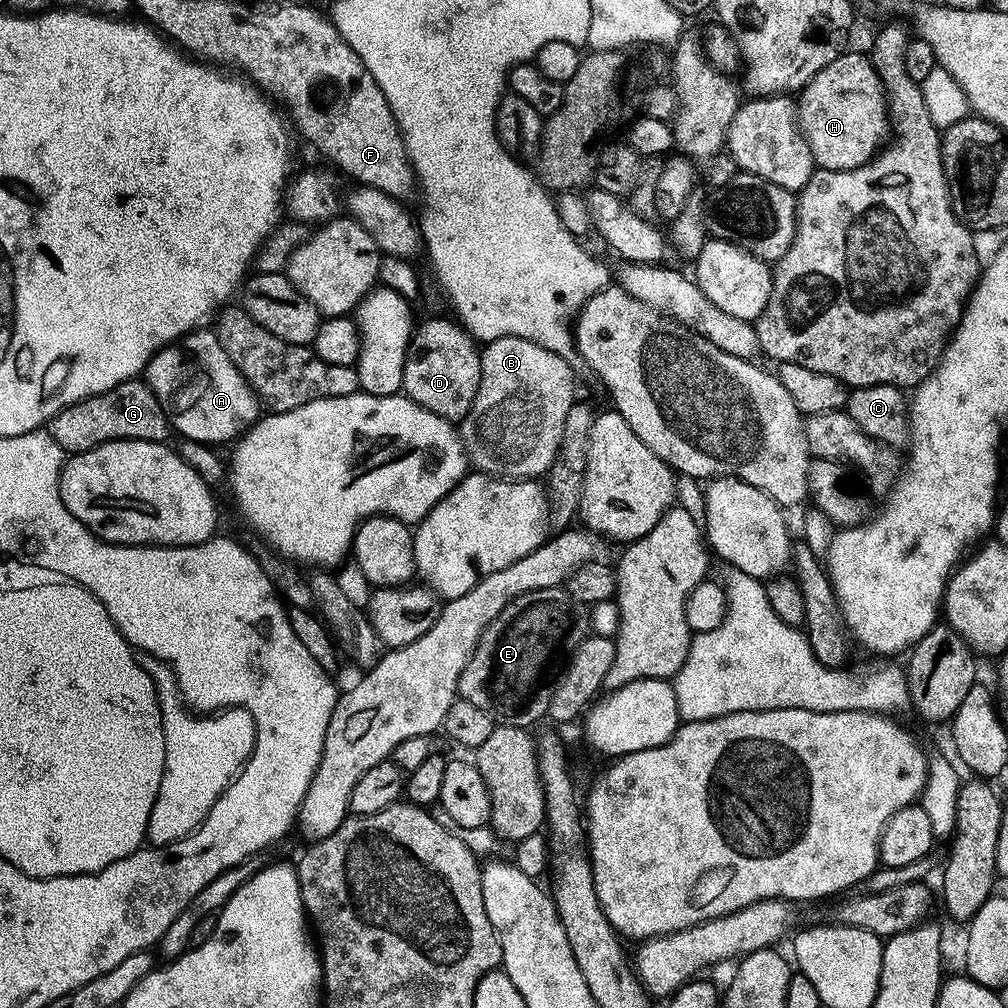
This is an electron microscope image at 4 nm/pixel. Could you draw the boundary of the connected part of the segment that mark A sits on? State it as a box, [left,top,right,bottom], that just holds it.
[146,330,258,446]

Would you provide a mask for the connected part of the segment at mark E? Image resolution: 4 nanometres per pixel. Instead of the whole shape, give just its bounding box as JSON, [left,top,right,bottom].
[459,587,589,729]

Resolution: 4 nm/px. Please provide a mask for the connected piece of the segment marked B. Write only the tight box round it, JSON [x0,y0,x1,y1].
[458,335,577,480]

